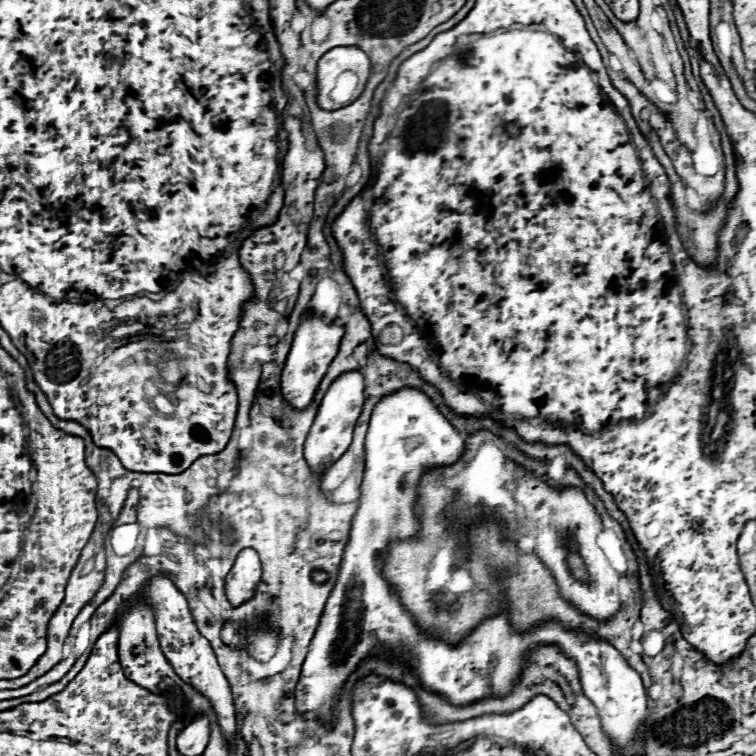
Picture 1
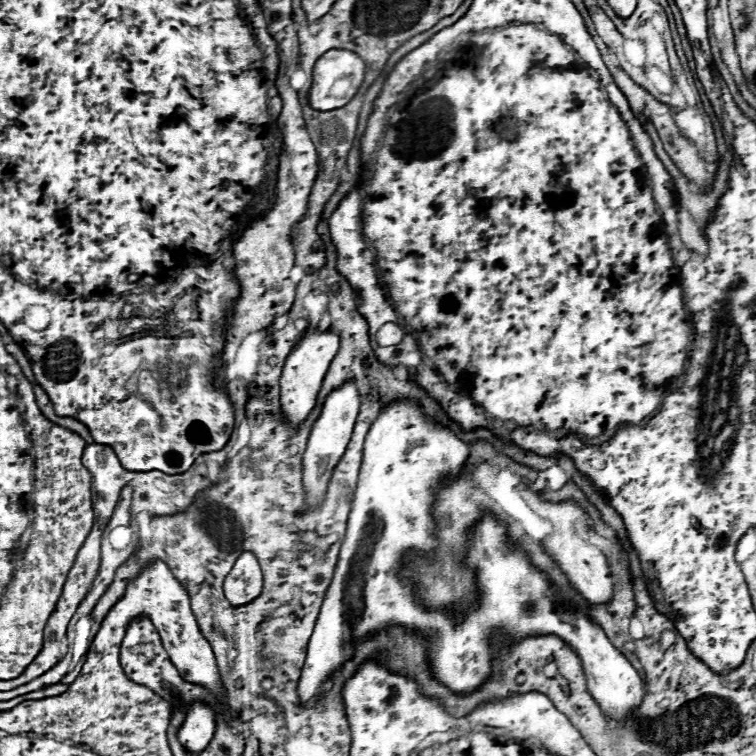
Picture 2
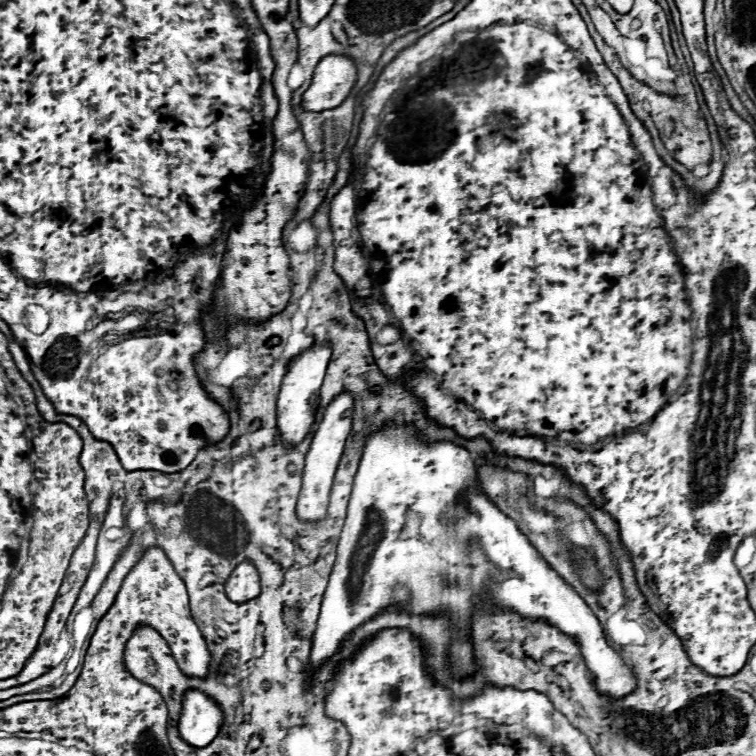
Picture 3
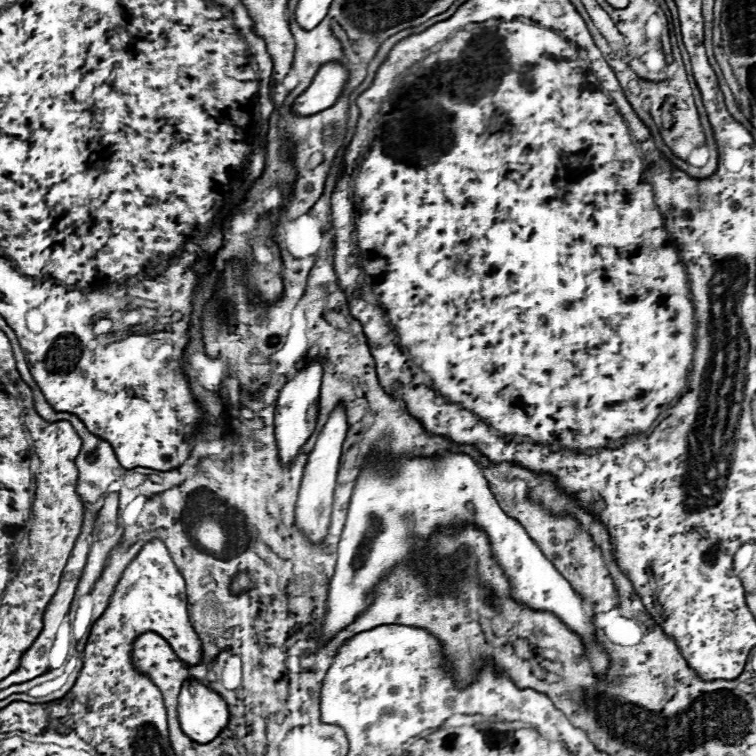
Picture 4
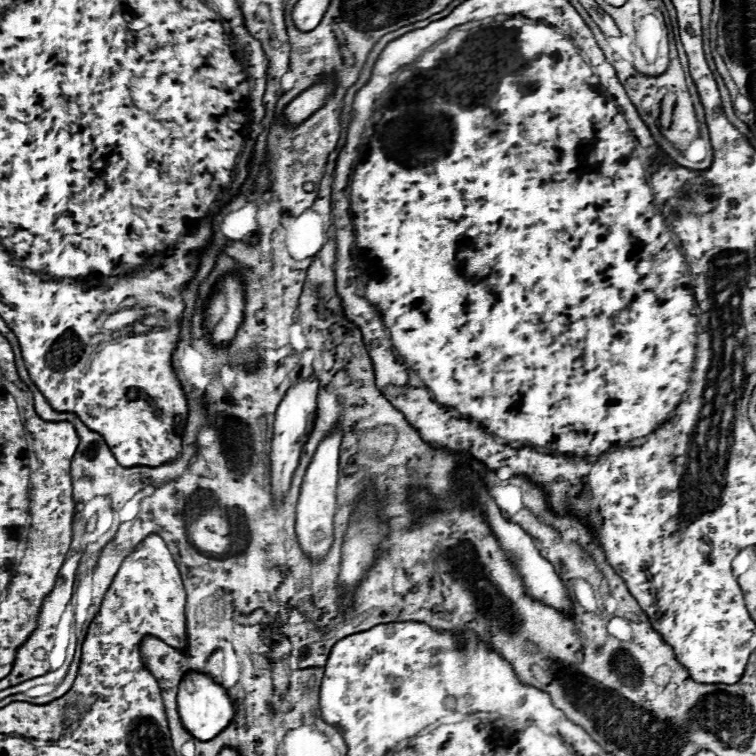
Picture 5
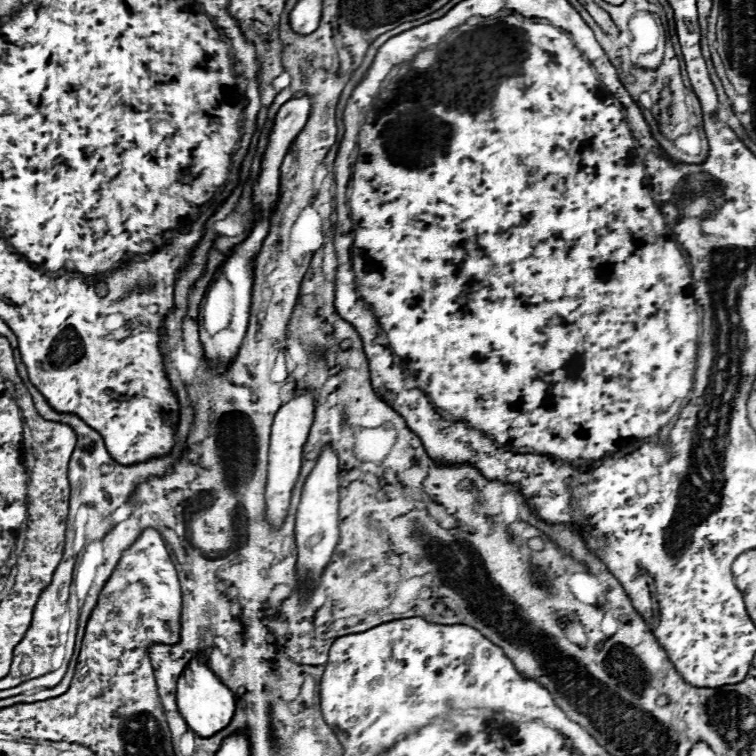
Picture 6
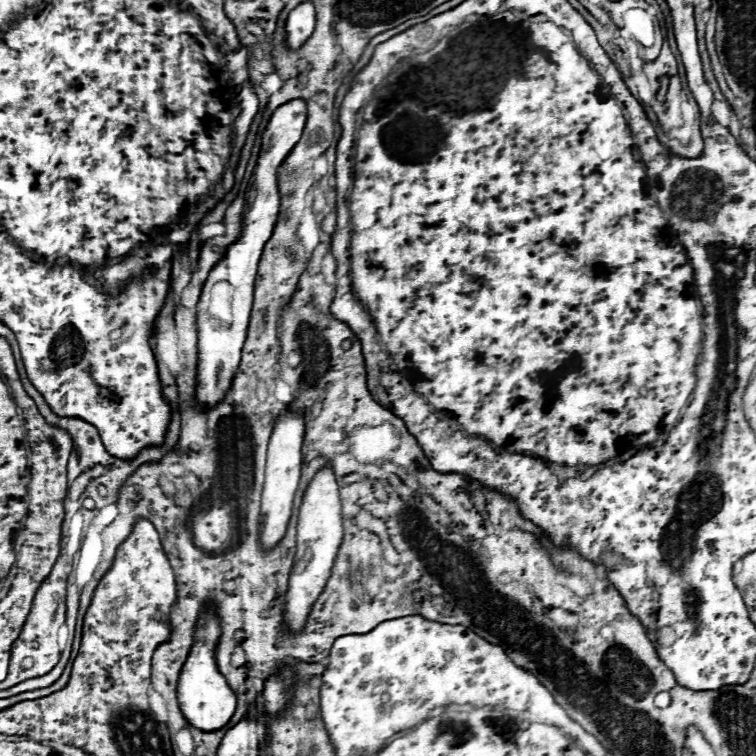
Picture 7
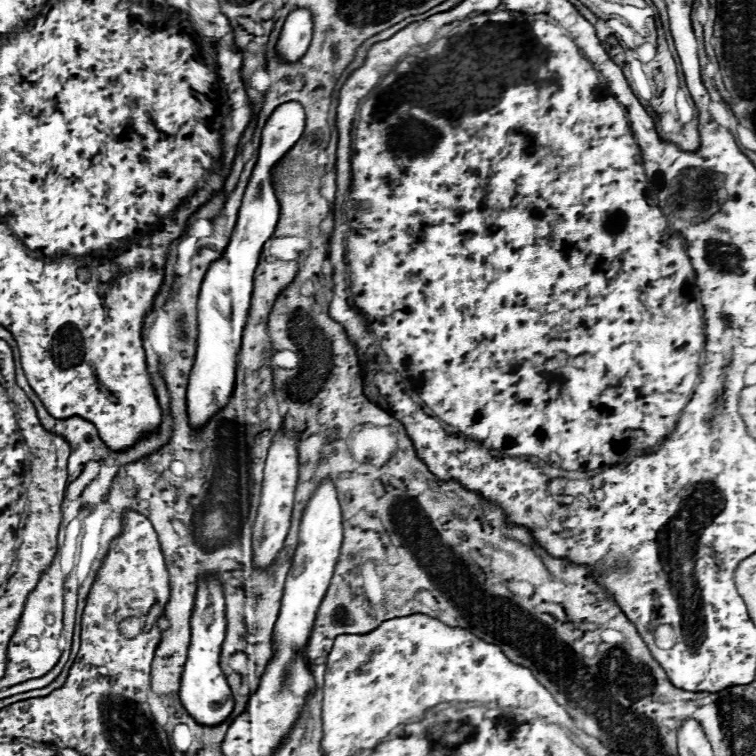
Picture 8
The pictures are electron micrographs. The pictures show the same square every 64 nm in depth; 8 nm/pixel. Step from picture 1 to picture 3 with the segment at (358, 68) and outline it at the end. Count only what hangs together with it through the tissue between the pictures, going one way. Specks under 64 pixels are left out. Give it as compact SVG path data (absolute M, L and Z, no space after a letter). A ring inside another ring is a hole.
M326 56L314 70L310 88L302 94L306 112L332 110L344 102L356 82L356 64L348 56Z

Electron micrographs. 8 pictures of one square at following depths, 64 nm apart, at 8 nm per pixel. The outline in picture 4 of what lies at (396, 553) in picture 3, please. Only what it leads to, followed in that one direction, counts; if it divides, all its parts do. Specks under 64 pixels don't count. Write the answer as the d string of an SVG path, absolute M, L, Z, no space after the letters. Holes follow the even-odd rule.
M452 452L430 458L400 458L388 462L384 474L376 462L368 462L362 468L338 544L338 564L330 582L322 640L328 642L338 630L354 622L372 602L372 590L382 576L396 564L408 560L416 548L422 548L428 534L440 526L452 528L464 522L472 522L488 534L492 552L510 578L512 598L530 608L556 614L570 630L578 632L586 644L594 672L604 674L608 668L608 654L594 640L594 616L582 608L578 594L540 552L520 522L504 514L476 462L466 454Z

